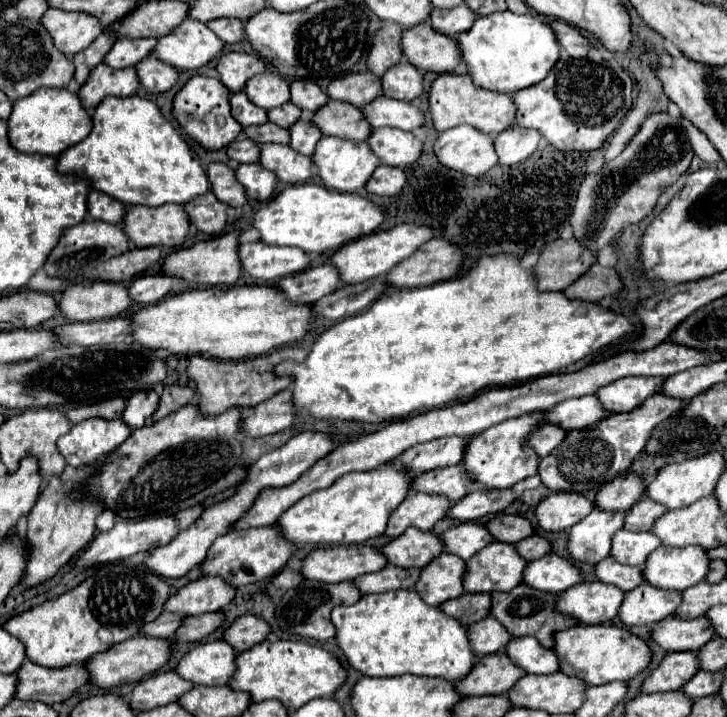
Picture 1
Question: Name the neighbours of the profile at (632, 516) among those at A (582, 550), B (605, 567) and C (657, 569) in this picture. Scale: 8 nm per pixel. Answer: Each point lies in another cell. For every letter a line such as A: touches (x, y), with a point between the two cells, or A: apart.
A: touches (623, 520)
B: apart
C: apart

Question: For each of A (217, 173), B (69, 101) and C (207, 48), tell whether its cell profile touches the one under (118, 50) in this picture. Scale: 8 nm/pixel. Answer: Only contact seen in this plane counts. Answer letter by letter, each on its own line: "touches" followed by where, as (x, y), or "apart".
A: apart
B: apart
C: touches (154, 46)

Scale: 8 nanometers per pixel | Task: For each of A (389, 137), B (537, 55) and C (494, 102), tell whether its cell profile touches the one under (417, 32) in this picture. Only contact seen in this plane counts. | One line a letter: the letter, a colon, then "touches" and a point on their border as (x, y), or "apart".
A: apart
B: touches (458, 49)
C: touches (445, 72)

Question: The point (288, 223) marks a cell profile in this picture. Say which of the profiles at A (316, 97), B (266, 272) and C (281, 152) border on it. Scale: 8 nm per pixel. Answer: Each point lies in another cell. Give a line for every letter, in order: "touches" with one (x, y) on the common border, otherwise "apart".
A: apart
B: touches (279, 245)
C: touches (295, 183)

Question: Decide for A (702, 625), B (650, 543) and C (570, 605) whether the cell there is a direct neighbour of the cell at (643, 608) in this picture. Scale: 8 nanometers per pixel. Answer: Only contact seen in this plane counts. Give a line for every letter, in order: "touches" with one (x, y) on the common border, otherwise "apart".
A: touches (662, 619)
B: apart
C: touches (620, 604)

